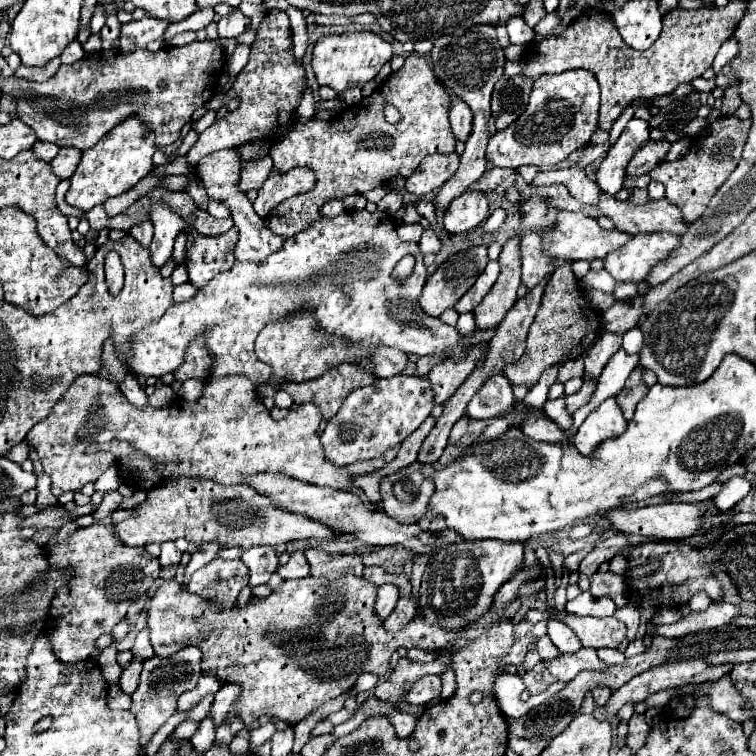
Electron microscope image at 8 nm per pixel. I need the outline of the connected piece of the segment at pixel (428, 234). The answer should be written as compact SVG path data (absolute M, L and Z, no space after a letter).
M432 225L422 233L422 239L420 239L420 251L422 253L438 253L440 251L440 239L436 237L436 233L434 233L434 229L432 229Z

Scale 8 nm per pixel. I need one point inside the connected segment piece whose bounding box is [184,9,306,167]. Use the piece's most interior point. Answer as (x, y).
(269, 88)

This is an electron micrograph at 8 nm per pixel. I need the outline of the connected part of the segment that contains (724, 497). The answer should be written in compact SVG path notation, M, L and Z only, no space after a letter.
M735 476L729 479L724 485L723 489L720 489L712 501L714 505L720 509L720 511L726 511L726 509L732 509L736 503L740 503L748 491L752 489L752 483L747 481L743 477Z

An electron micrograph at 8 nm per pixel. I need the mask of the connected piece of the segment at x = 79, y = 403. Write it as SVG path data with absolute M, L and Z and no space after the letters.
M84 375L84 379L76 379L76 383L64 393L64 399L56 403L52 413L40 423L36 423L32 431L28 431L26 441L38 451L42 467L52 479L52 493L56 497L66 491L80 491L82 485L96 481L112 465L112 455L108 455L106 451L86 453L86 447L90 443L104 443L113 438L130 441L138 451L144 451L148 457L156 459L166 479L206 477L222 485L238 485L242 483L244 477L252 473L270 471L270 473L286 473L294 479L300 479L312 485L324 485L332 489L352 489L354 483L348 469L336 467L324 457L324 451L318 439L320 421L322 421L322 415L316 403L302 403L298 405L296 411L290 411L288 417L274 421L270 417L270 411L264 407L262 399L256 395L254 383L244 375L226 375L222 379L210 377L198 401L174 399L168 407L160 407L160 409L154 409L150 405L144 409L136 409L106 379L96 379L96 375Z

